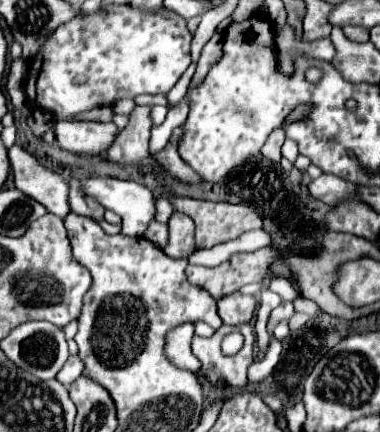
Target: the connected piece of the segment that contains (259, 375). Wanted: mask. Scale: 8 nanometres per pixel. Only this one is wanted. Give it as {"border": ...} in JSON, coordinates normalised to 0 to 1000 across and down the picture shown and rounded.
{"border":[[[713,785],[708,813],[703,813],[697,831],[692,831],[692,836],[671,836],[671,840],[655,850],[655,882],[671,882],[671,887],[676,887],[676,882],[697,877],[697,873],[718,859],[718,850],[729,845],[734,817],[739,817],[739,794],[734,794],[729,785]]]}

